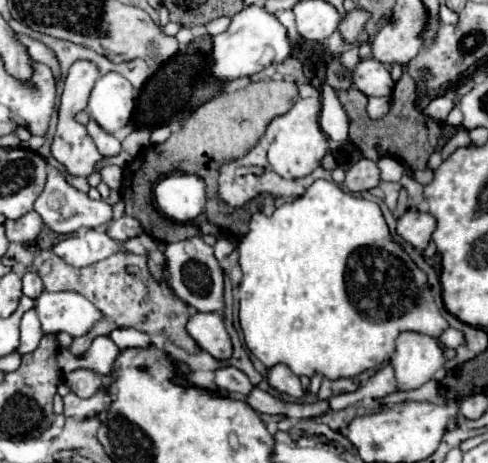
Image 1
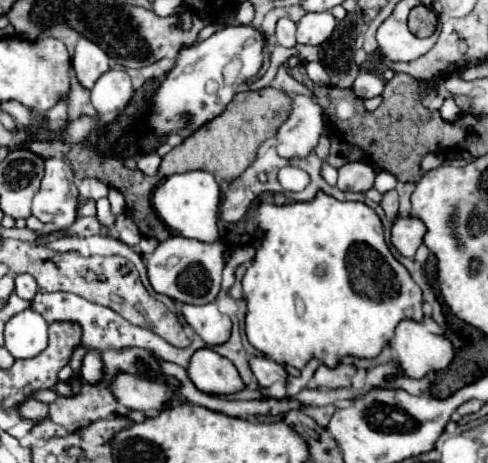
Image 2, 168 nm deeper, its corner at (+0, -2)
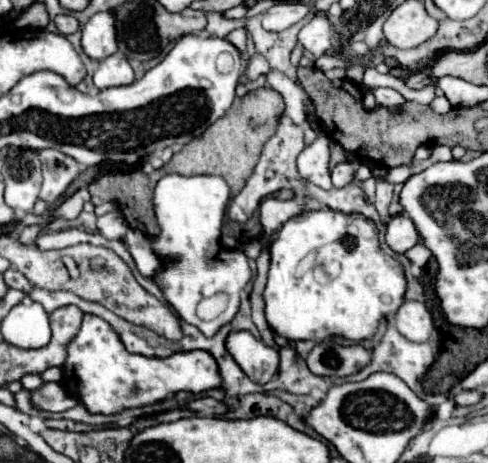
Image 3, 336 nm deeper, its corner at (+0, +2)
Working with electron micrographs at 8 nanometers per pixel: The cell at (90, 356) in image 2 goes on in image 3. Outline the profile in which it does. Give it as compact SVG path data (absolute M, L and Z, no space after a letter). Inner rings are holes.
M86 313L76 337L66 347L66 361L62 365L62 387L74 383L76 397L88 413L114 415L124 409L146 407L172 399L178 391L204 393L218 387L218 369L210 361L210 353L172 353L164 359L146 357L126 351L118 333L100 317Z

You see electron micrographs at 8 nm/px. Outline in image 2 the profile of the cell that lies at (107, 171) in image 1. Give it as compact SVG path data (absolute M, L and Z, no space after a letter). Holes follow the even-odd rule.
M84 37L76 45L76 53L72 57L72 67L76 71L76 79L84 89L92 89L96 79L110 69L110 57L92 41Z

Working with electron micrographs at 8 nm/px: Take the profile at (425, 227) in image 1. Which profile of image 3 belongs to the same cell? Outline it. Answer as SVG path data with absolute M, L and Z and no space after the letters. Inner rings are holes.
M394 215L392 221L386 225L386 243L396 253L406 253L410 247L418 243L418 231L410 217Z

